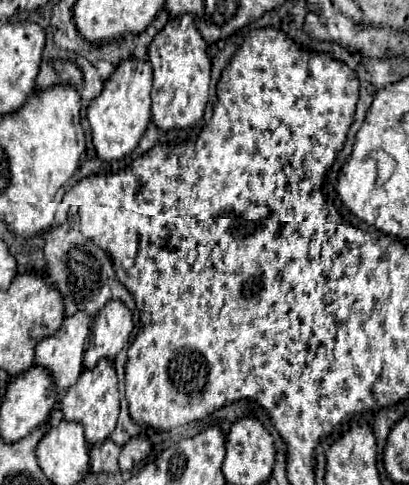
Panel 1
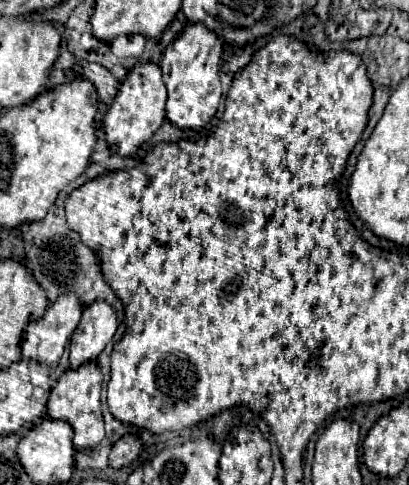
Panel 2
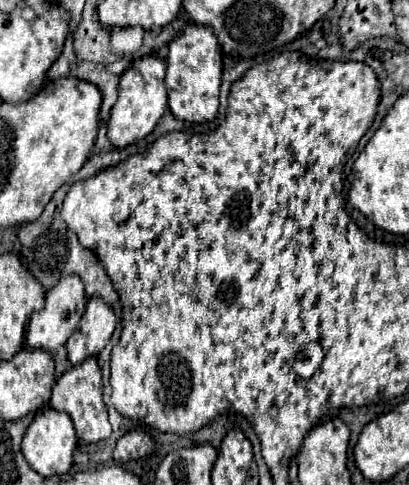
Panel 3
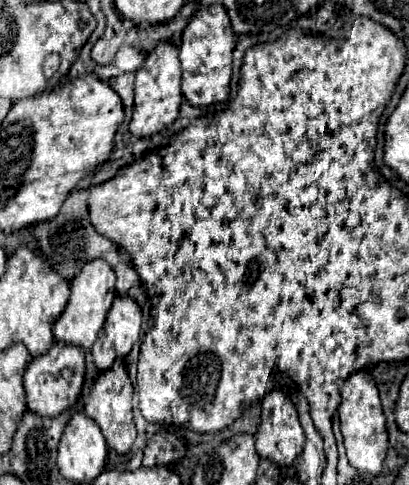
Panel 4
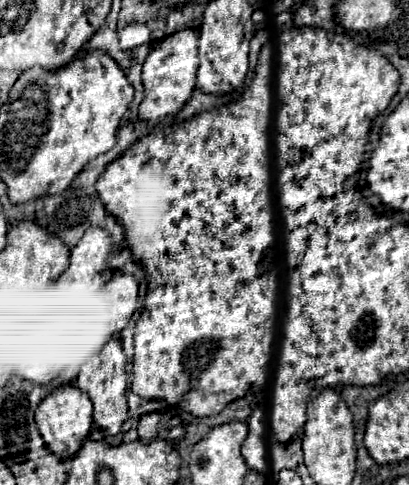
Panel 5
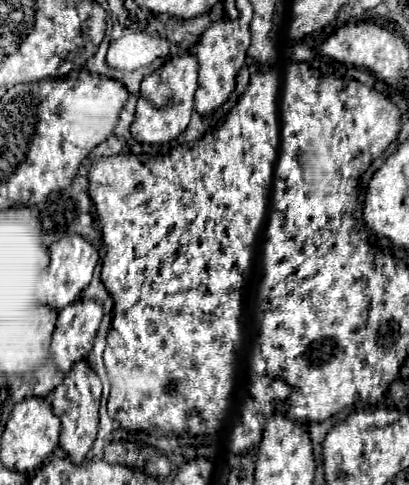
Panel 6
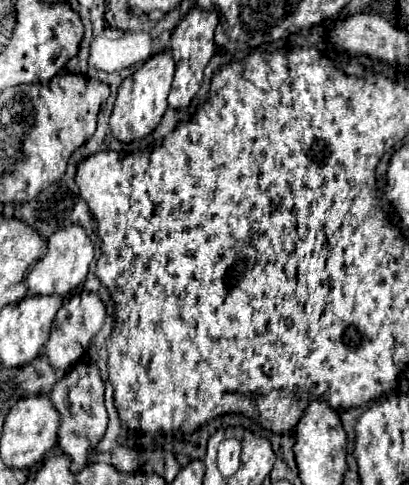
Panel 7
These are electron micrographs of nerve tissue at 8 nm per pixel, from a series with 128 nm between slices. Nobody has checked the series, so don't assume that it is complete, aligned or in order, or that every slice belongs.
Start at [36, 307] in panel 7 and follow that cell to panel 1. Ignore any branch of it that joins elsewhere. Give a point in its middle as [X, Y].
[29, 401]

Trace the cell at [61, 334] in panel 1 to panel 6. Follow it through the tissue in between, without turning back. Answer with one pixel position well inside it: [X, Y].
[73, 259]

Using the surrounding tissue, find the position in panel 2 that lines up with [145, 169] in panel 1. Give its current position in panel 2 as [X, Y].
[157, 166]

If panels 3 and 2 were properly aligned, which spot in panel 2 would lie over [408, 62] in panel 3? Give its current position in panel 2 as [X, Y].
[405, 58]

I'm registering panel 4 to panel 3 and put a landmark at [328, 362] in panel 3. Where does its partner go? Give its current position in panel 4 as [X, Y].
[361, 318]

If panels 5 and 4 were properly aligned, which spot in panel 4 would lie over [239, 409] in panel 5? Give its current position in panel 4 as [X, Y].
[241, 425]

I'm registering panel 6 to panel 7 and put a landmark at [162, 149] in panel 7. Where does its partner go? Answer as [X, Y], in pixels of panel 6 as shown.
[186, 152]

